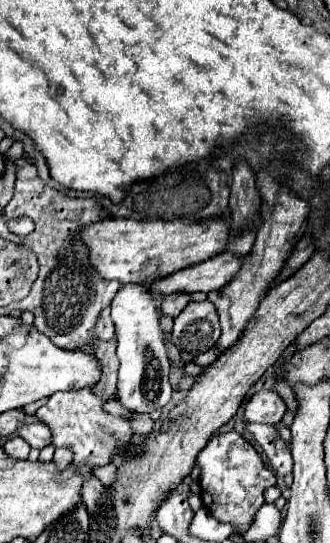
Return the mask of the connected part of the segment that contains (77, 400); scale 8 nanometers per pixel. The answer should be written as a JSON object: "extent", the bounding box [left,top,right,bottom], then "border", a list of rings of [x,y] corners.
{"extent":[35,389,133,465],"border":[[[91,389],[55,393],[35,415],[49,425],[55,447],[69,447],[73,451],[77,465],[107,465],[113,451],[125,447],[133,433],[123,417],[113,417],[103,411],[103,399],[99,399]]]}

